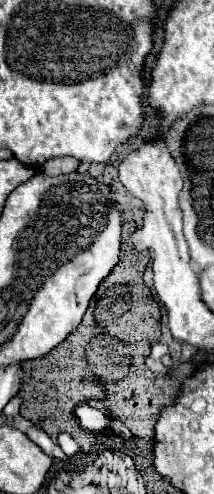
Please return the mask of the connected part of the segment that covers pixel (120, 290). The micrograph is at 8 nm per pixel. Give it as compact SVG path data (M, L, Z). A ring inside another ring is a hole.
M121 204L119 210L123 214L121 258L111 270L111 276L99 286L99 292L95 292L83 322L63 344L59 344L59 348L55 348L55 352L23 364L21 416L43 424L53 440L59 432L71 434L83 452L87 452L87 432L81 430L75 420L75 408L79 404L89 404L103 414L119 418L127 424L133 436L139 436L143 434L143 428L155 434L153 426L161 408L179 394L179 390L171 390L167 382L159 380L159 374L151 374L145 366L151 342L161 336L161 308L143 282L149 256L137 252L131 244L131 234L135 232L133 214L125 204ZM117 368L143 368L143 376L117 376Z

